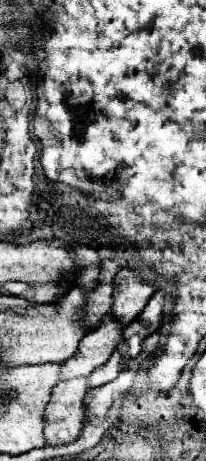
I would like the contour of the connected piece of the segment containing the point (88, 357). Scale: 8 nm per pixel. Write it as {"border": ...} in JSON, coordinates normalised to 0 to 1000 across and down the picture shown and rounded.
{"border":[[[515,683],[466,714],[437,714],[427,727],[388,735],[369,770],[350,770],[350,779],[320,779],[301,787],[291,822],[427,818],[466,796],[505,792],[553,766],[563,748],[583,744],[592,714],[602,709],[583,709],[583,701],[563,701],[553,688]]]}

